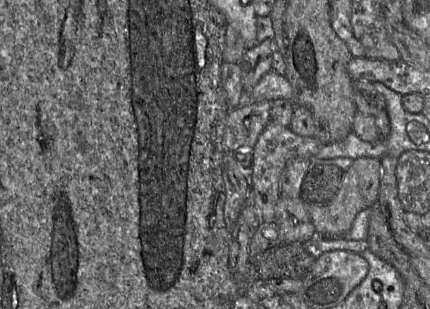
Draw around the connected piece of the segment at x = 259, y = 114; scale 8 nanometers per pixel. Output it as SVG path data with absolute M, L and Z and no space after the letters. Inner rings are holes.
M249 100L232 109L224 130L225 151L253 148L270 121L271 101Z

